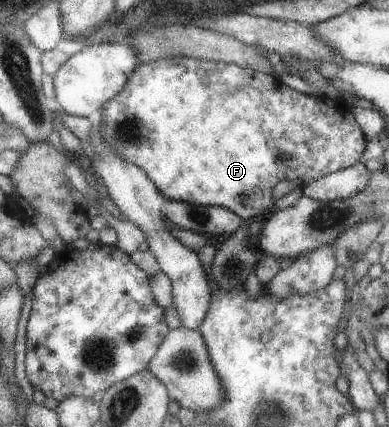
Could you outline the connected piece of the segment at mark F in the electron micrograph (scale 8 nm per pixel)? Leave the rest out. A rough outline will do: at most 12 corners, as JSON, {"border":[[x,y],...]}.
{"border":[[141,63],[97,112],[166,200],[243,220],[359,162],[351,105]]}

